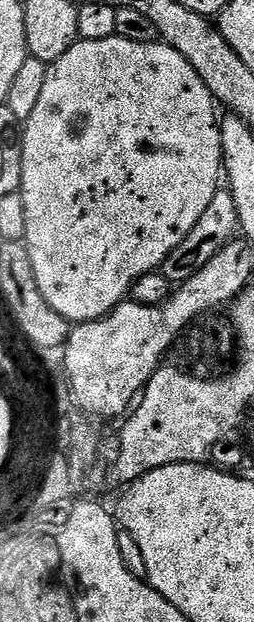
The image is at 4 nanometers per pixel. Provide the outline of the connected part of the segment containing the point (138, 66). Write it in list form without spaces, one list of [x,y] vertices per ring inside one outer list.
[[[115,36],[109,37],[108,39],[96,39],[95,41],[83,41],[79,39],[75,41],[71,49],[64,51],[64,55],[60,55],[60,59],[49,62],[46,78],[44,79],[44,87],[40,90],[40,99],[37,100],[36,107],[32,110],[32,115],[28,115],[28,119],[20,129],[20,183],[18,184],[24,215],[24,246],[26,245],[26,257],[30,260],[30,273],[34,276],[34,285],[38,288],[38,293],[42,296],[42,301],[47,305],[46,309],[49,312],[57,313],[67,323],[95,321],[101,317],[108,316],[114,308],[127,300],[131,285],[135,285],[144,275],[158,273],[165,260],[188,237],[192,229],[196,227],[196,223],[198,223],[204,211],[207,210],[208,203],[212,202],[213,197],[220,190],[220,174],[223,172],[222,133],[220,130],[220,117],[214,114],[214,109],[216,109],[215,100],[210,96],[209,91],[205,89],[200,79],[197,78],[194,70],[190,68],[188,63],[185,62],[185,59],[173,50],[172,47],[161,43],[145,45],[144,43],[132,43],[131,41]]]

